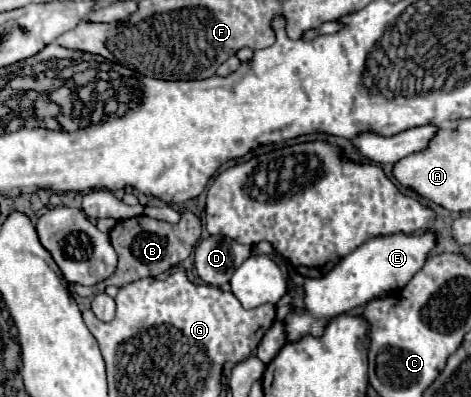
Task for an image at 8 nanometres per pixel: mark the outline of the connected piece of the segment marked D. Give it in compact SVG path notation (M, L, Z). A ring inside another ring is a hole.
M209 236L195 248L195 270L205 284L227 288L229 278L249 256L251 246L225 236Z

